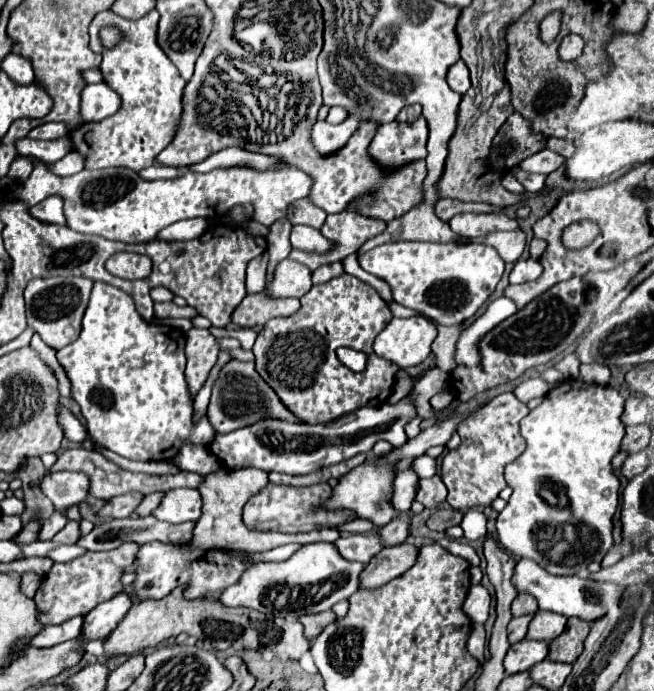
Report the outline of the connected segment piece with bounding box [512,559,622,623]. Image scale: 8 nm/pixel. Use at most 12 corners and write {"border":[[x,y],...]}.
{"border":[[520,559],[512,585],[536,597],[542,611],[606,615],[618,585],[578,575],[556,577]]}

